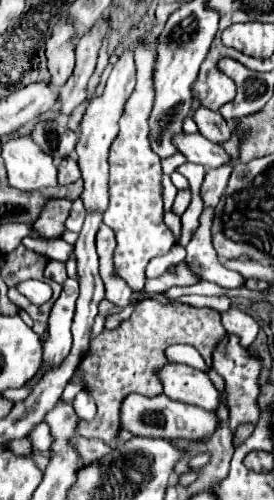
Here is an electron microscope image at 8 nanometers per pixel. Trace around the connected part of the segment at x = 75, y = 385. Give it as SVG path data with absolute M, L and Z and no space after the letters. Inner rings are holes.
M74 376L70 382L68 382L68 386L64 388L64 394L62 394L62 402L72 402L74 400L74 396L80 392L80 388L82 388L82 382L80 382L80 378L78 376Z

